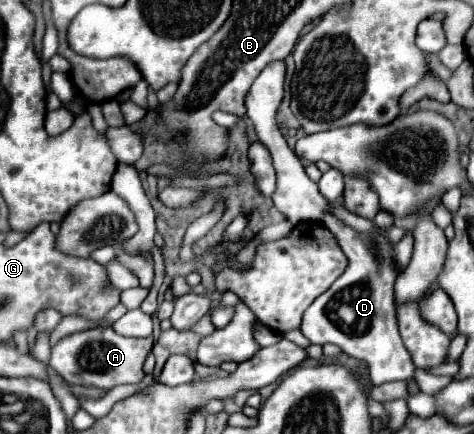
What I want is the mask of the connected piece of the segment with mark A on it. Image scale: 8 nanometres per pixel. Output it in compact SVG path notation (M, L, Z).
M92 328L58 340L52 348L52 368L68 384L86 384L102 390L112 390L118 384L138 384L144 378L144 360L150 352L150 338L126 338L112 328Z

